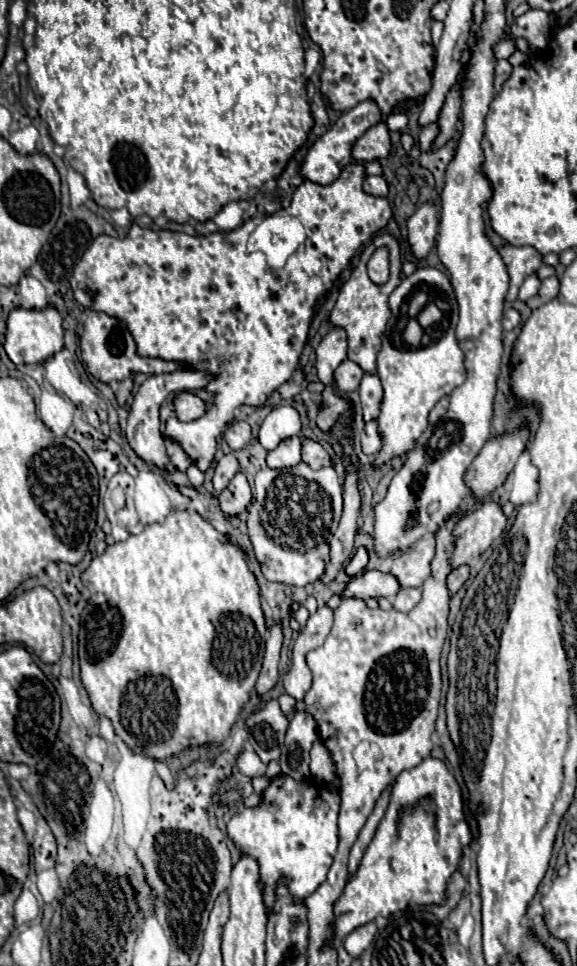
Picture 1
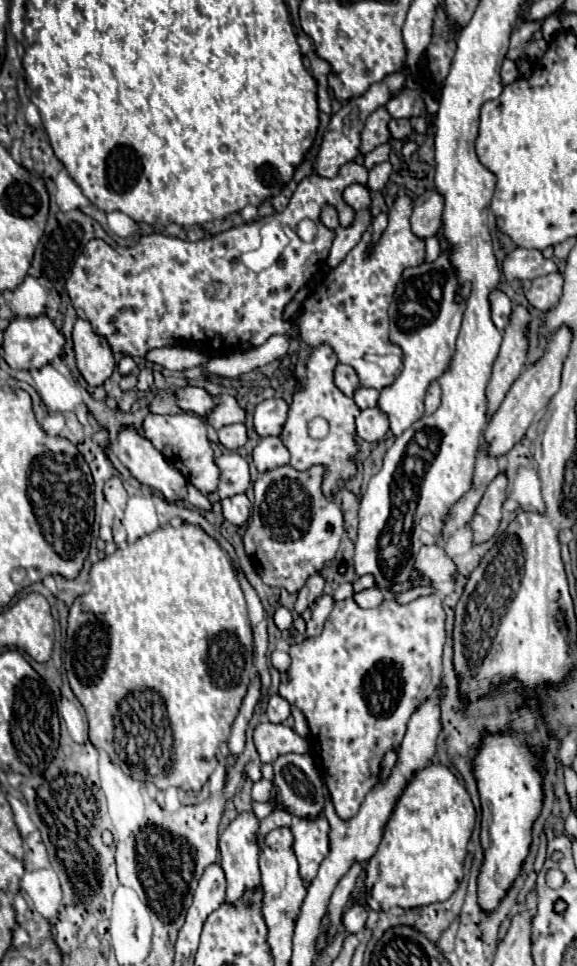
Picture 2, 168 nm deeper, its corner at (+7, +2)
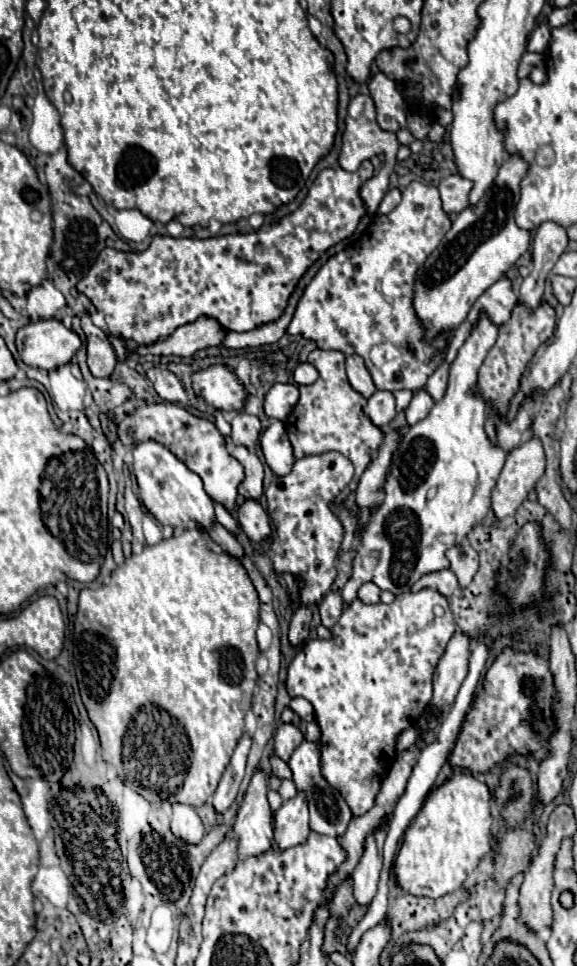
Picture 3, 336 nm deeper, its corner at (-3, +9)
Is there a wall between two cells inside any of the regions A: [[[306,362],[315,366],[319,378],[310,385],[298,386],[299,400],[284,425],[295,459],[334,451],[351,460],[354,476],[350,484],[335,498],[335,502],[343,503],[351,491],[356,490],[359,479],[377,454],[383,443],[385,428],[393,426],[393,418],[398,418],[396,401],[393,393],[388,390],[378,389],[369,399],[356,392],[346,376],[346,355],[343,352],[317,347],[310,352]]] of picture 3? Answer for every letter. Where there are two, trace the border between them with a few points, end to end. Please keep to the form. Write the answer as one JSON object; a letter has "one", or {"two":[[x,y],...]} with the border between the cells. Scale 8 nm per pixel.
{"A":{"two":[[367,399],[363,406],[364,415],[374,425],[383,430]]}}

